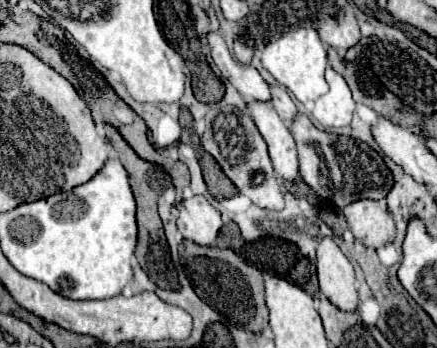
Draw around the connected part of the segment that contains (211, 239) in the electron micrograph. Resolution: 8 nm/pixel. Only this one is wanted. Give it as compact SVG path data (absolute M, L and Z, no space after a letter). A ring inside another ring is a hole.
M203 195L183 199L177 205L177 209L179 209L177 227L181 235L197 245L213 247L219 229L223 227L221 213Z

